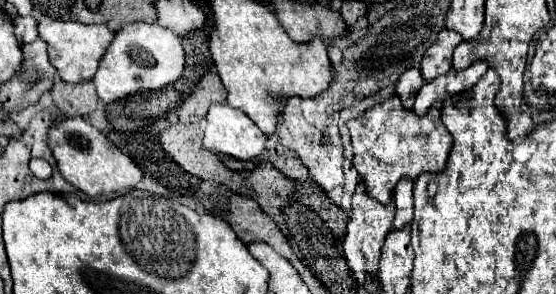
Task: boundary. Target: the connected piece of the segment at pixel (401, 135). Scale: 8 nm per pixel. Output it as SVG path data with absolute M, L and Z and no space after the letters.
M399 97L377 103L365 111L359 119L347 121L351 145L353 145L353 167L361 175L365 193L379 203L391 201L393 189L401 179L417 179L421 173L441 173L445 169L451 135L439 119L439 105L427 115L417 117L413 111L403 109Z

